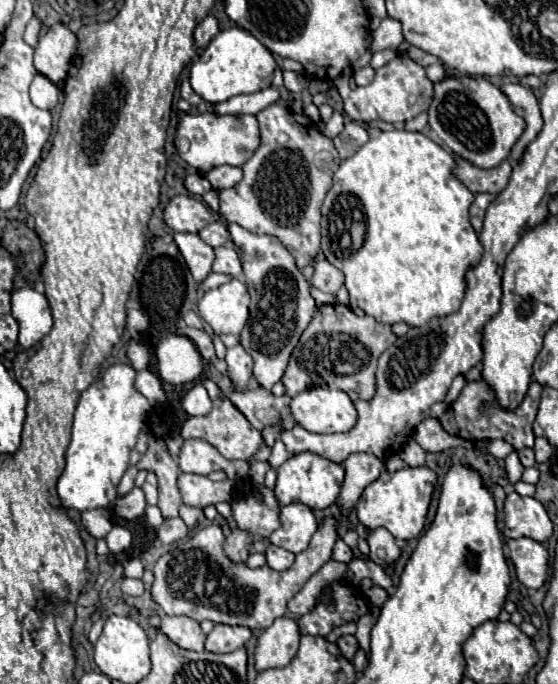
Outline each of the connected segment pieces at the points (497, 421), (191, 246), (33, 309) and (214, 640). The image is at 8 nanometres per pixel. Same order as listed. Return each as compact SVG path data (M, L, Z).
M478 380L478 382L468 382L464 386L464 390L460 392L460 396L456 398L456 402L452 402L442 416L440 416L440 424L442 428L452 434L452 436L460 436L464 440L470 442L480 442L480 440L506 440L508 444L512 444L516 450L526 448L526 446L534 446L534 432L532 432L532 424L536 420L538 414L538 404L540 404L540 392L542 386L538 382L532 382L528 388L528 394L524 398L524 402L516 408L516 412L504 412L496 402L494 402L494 394L490 392L490 388Z
M174 234L174 242L178 244L178 250L186 258L186 264L196 280L196 284L202 284L204 278L212 272L214 264L214 248L204 244L198 234Z
M20 288L12 292L12 314L20 324L18 344L32 348L52 330L52 310L44 294L34 288Z
M214 624L214 630L206 638L208 652L232 652L244 646L250 640L252 632L246 626L228 626L228 624Z

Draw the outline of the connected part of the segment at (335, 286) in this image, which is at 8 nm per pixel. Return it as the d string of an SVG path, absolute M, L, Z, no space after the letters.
M320 256L314 262L314 276L312 276L312 286L316 286L322 292L328 294L336 294L340 290L340 286L344 284L344 274L332 266L324 256Z

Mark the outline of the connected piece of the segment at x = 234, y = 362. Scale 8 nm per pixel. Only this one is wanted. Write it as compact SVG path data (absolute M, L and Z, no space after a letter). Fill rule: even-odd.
M242 344L228 348L226 364L228 364L228 374L230 374L232 384L244 388L252 376L252 356L248 356L248 352L244 352Z

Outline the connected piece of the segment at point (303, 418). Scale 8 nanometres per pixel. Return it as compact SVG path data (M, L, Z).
M314 386L292 398L292 416L308 432L348 432L358 420L354 402L346 392L328 386Z

